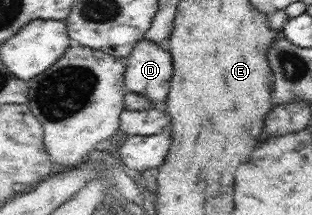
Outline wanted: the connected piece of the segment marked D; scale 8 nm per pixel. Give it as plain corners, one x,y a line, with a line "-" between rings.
142,38
127,58
125,66
125,84
128,91
142,94
151,99
155,105
164,106
169,94
171,77
173,74
173,59
168,48
154,43
152,40

